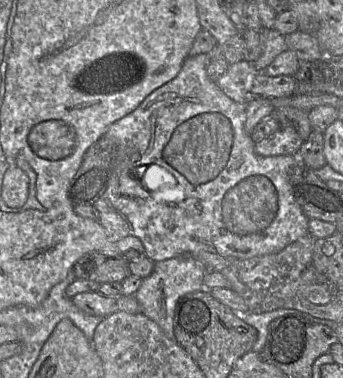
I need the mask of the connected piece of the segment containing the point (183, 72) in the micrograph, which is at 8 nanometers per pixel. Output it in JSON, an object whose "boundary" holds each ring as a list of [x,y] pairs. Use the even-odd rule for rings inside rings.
{"boundary":[[[199,54],[196,56],[188,56],[186,58],[186,60],[184,61],[181,70],[179,71],[178,75],[173,78],[171,81],[167,82],[166,84],[164,84],[163,86],[155,89],[153,92],[151,92],[142,102],[141,104],[131,113],[129,113],[128,115],[124,116],[123,118],[119,119],[118,121],[114,122],[109,128],[108,130],[104,133],[104,137],[109,139],[109,145],[112,148],[113,151],[113,163],[112,163],[112,172],[110,175],[110,179],[109,179],[109,183],[108,183],[108,187],[107,190],[105,191],[105,193],[100,197],[100,199],[98,199],[93,205],[94,207],[98,210],[99,212],[99,223],[103,226],[103,228],[105,229],[105,232],[107,234],[108,237],[108,245],[110,243],[115,243],[118,242],[119,240],[128,237],[128,236],[132,236],[132,237],[137,237],[141,243],[144,246],[144,254],[147,258],[149,258],[151,261],[154,262],[154,269],[152,271],[152,273],[144,278],[142,280],[141,286],[139,287],[139,289],[137,290],[137,292],[135,293],[135,295],[133,295],[136,300],[138,301],[140,307],[142,308],[142,313],[145,314],[148,318],[150,318],[151,320],[153,320],[154,322],[156,322],[158,324],[158,326],[161,328],[161,330],[163,331],[163,333],[171,340],[176,341],[176,337],[174,334],[174,315],[175,315],[175,310],[176,310],[176,306],[178,301],[185,295],[192,293],[192,292],[197,292],[200,291],[202,289],[205,289],[204,287],[204,277],[207,273],[207,269],[206,267],[197,259],[195,259],[194,256],[195,254],[199,253],[199,252],[211,252],[214,254],[218,254],[227,258],[234,258],[234,259],[239,259],[239,260],[245,260],[245,259],[249,259],[252,257],[256,257],[256,256],[262,256],[262,255],[267,255],[267,254],[275,254],[280,252],[281,250],[283,250],[286,246],[288,246],[289,244],[297,241],[298,239],[302,238],[303,236],[309,234],[308,231],[308,223],[309,223],[309,219],[305,216],[305,214],[302,212],[300,206],[298,205],[298,203],[295,200],[294,194],[293,194],[293,190],[290,184],[290,169],[297,163],[301,162],[299,160],[298,155],[281,155],[281,156],[269,156],[269,157],[263,157],[263,156],[259,156],[256,154],[255,150],[254,150],[254,146],[255,143],[253,142],[253,140],[251,139],[250,134],[248,134],[245,129],[244,129],[244,124],[245,124],[245,120],[246,120],[246,104],[238,104],[236,102],[234,102],[232,99],[230,99],[219,87],[218,85],[211,81],[207,75],[207,65],[209,62],[209,56],[206,54]],[[143,165],[158,165],[161,166],[163,168],[165,168],[167,171],[169,171],[176,179],[176,185],[174,187],[165,187],[165,188],[161,188],[160,190],[157,191],[149,191],[148,189],[146,189],[144,187],[144,185],[142,184],[142,178],[141,180],[139,179],[139,174],[137,174],[137,167],[139,166],[143,166]]]}

